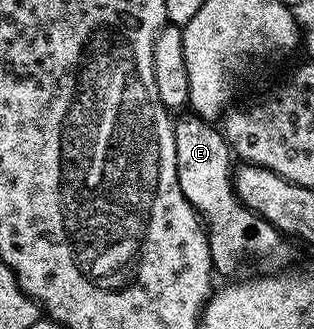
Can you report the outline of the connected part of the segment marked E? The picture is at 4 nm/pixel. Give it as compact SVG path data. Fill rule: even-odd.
M183 112L174 119L175 143L177 144L177 180L185 200L197 211L207 232L207 243L211 249L211 265L216 275L224 274L224 279L235 280L240 276L277 274L292 265L291 246L284 235L273 224L257 216L235 195L233 181L233 151L223 139L222 133L215 130L210 121L194 112Z

